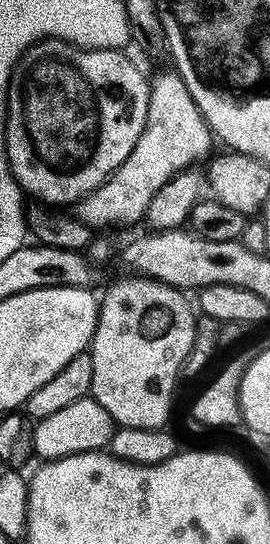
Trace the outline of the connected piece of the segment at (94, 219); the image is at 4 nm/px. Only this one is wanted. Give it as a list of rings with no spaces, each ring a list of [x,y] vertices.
[[[174,70],[158,73],[150,80],[144,129],[134,150],[122,166],[112,171],[107,182],[76,201],[75,215],[93,230],[112,230],[108,228],[114,227],[115,224],[132,224],[135,220],[143,221],[148,214],[150,198],[154,198],[154,194],[158,194],[158,190],[162,190],[162,186],[166,186],[166,182],[170,182],[180,172],[189,171],[193,166],[199,165],[196,164],[199,160],[207,161],[208,151],[211,150],[212,144],[214,145],[214,133],[204,121],[204,116],[198,110],[194,98],[190,98],[190,90],[186,90],[186,82],[182,82],[182,78]]]

